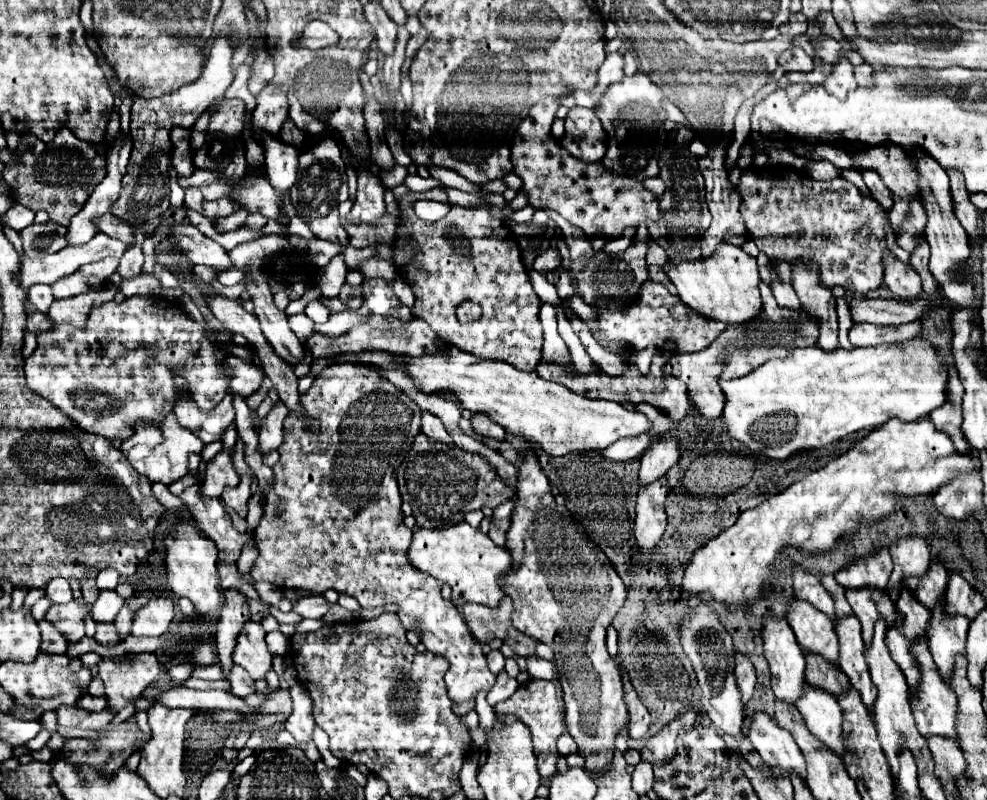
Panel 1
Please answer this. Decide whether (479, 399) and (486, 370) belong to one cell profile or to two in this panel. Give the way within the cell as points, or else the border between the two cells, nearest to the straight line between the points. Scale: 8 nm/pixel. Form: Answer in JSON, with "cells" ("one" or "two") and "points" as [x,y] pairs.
{"cells":"one","points":[[486,385]]}

